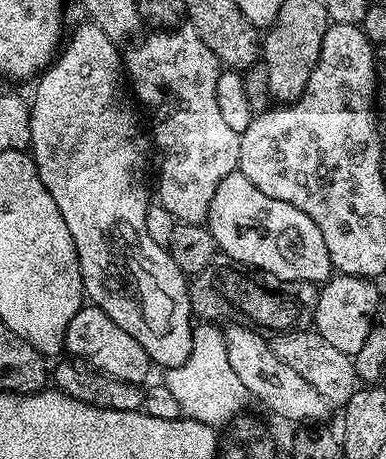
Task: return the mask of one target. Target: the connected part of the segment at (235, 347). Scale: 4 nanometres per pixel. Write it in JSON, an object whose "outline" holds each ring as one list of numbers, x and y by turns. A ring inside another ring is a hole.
{"outline":[[253,326,226,327,226,345,228,347,228,361,235,371,236,377,240,377,240,385,248,389,253,400,263,403,274,415,282,419,291,419,294,423,302,423,305,419,322,419,328,410,328,402,321,396,292,365,284,365,272,353,270,344,265,334,259,333]]}

